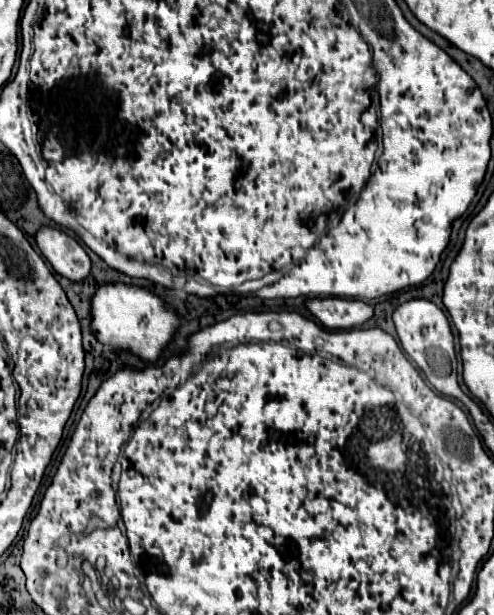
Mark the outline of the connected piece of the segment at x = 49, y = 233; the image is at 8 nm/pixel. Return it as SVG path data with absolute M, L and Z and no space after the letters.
M39 227L35 241L43 257L51 263L51 267L59 275L71 281L81 281L89 275L91 271L89 255L79 245L79 241L71 237L67 231L55 227Z

